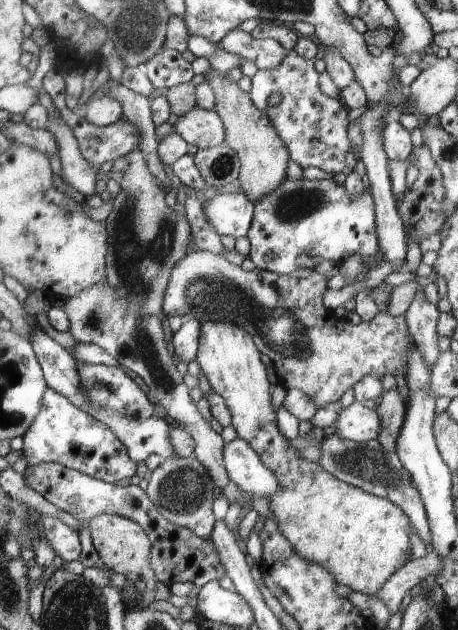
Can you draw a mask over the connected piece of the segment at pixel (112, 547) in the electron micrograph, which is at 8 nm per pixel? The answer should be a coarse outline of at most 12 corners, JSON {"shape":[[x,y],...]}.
{"shape":[[103,514],[88,522],[111,573],[138,589],[142,606],[170,599],[150,565],[138,523]]}

